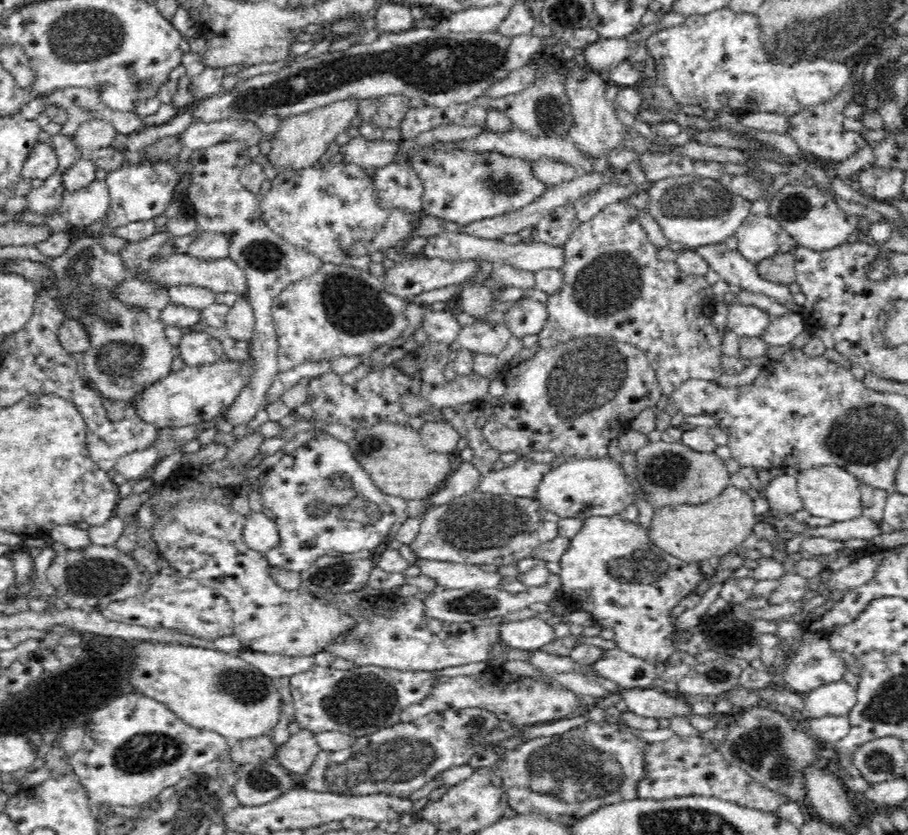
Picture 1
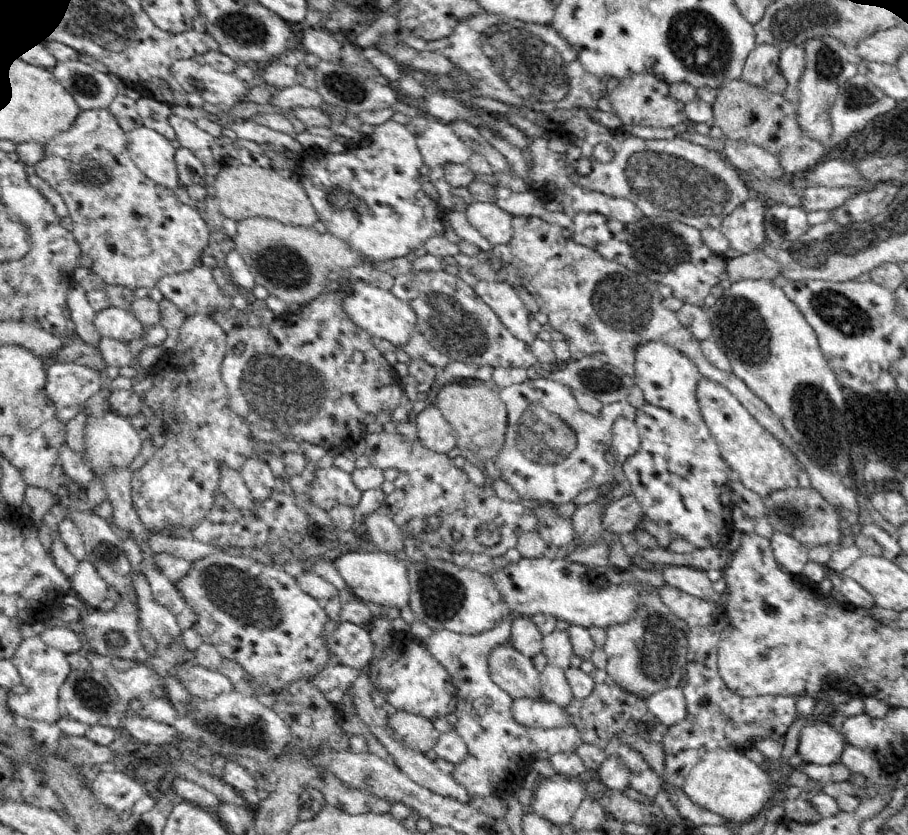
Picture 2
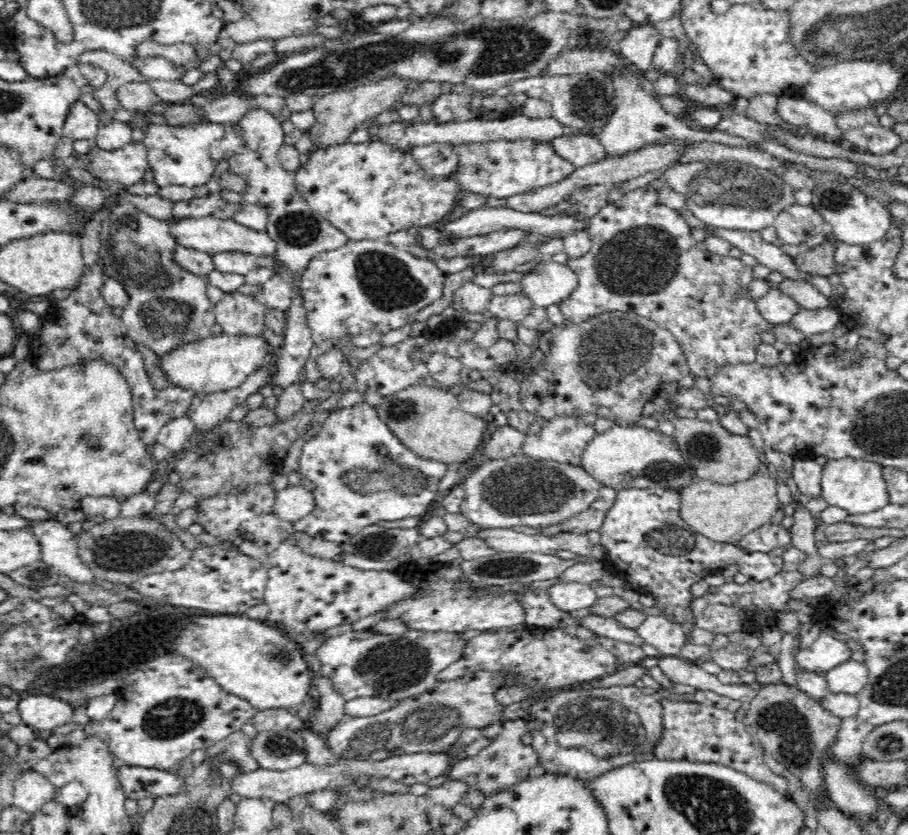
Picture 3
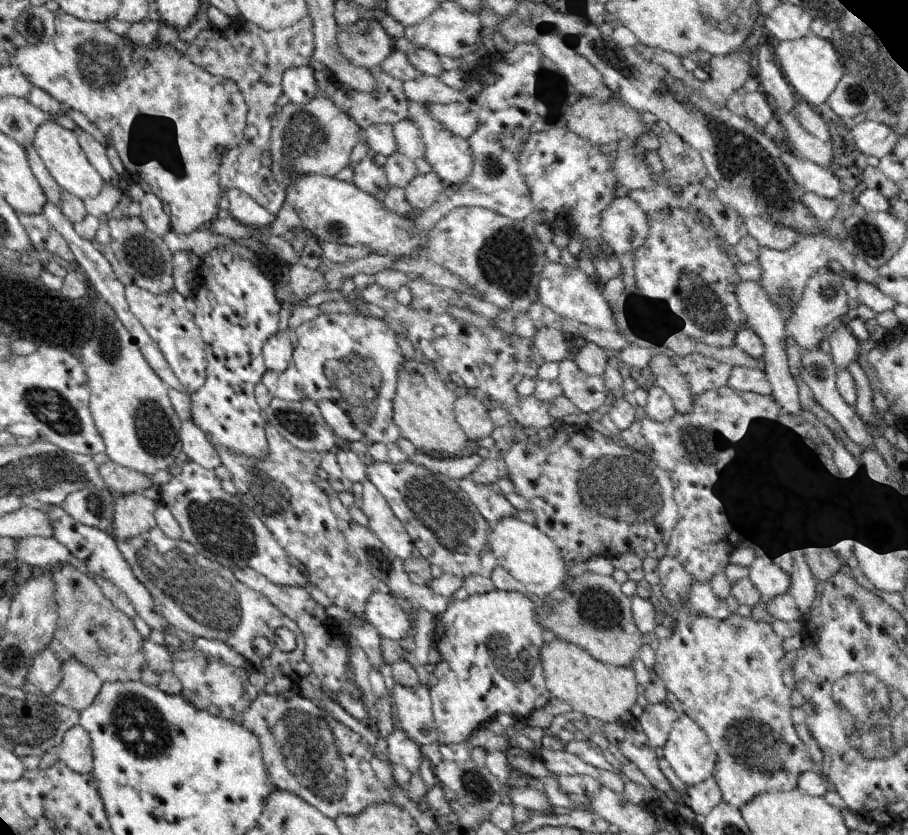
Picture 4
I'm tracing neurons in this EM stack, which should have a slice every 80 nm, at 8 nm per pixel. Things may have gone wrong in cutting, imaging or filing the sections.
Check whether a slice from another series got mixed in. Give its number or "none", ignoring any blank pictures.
none

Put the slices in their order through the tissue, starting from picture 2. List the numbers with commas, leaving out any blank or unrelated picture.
2, 4, 1, 3

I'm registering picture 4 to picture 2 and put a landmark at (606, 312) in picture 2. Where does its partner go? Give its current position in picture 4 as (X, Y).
(282, 482)

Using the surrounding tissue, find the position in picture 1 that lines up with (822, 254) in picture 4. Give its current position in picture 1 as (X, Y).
(545, 57)

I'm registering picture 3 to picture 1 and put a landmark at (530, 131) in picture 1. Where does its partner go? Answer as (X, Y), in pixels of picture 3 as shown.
(564, 112)

